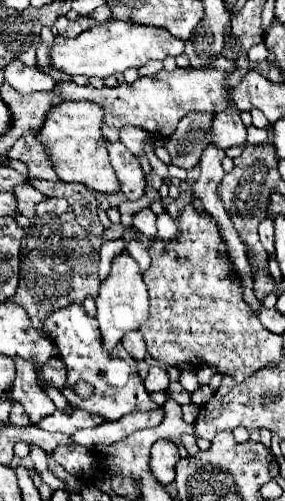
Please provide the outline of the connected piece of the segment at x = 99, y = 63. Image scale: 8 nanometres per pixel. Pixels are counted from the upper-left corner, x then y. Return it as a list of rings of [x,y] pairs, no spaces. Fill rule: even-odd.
[[[116,20],[110,24],[96,24],[92,30],[86,30],[76,38],[56,38],[50,50],[50,68],[64,72],[70,78],[78,74],[108,78],[126,68],[140,68],[148,60],[164,60],[166,56],[180,56],[182,52],[184,40],[174,38],[166,30]]]

